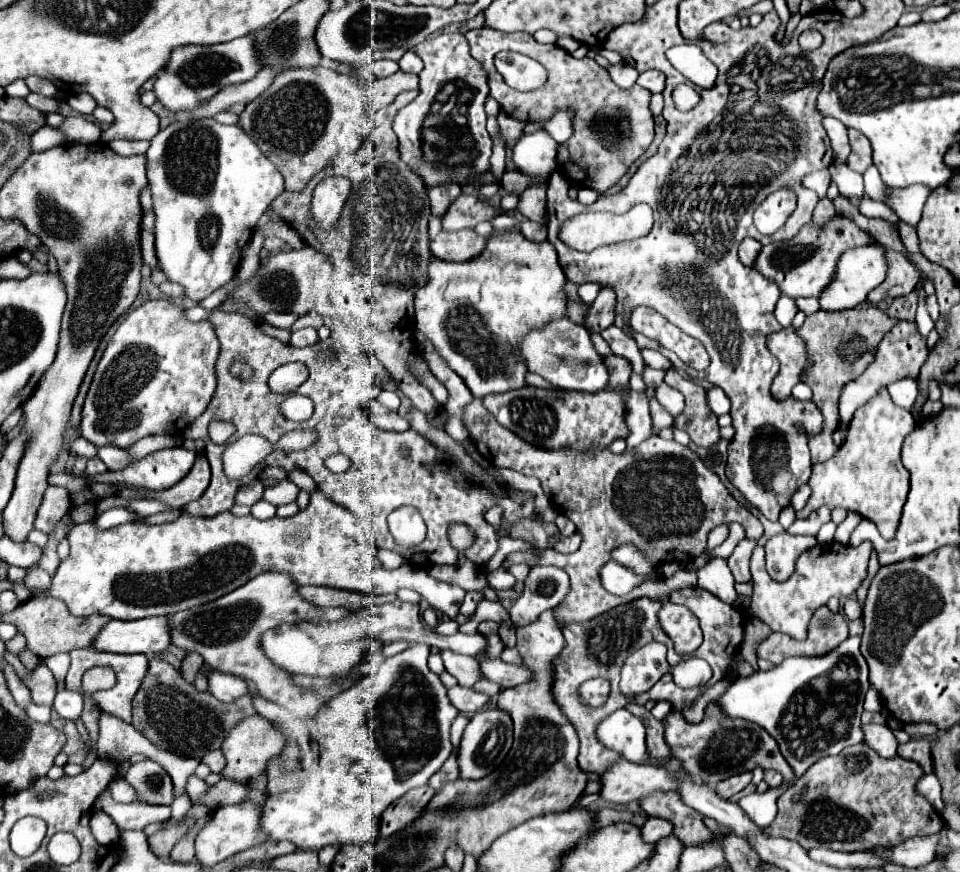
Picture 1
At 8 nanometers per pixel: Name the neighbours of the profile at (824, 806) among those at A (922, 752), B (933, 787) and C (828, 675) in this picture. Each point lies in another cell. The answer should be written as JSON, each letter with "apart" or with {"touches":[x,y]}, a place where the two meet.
{"A":{"touches":[911,760]},"B":{"touches":[924,797]},"C":{"touches":[827,756]}}

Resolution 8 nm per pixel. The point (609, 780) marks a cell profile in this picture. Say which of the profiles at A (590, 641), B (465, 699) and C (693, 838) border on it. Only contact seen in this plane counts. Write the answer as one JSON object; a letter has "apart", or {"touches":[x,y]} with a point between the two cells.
{"A":{"touches":[611,764]},"B":"apart","C":{"touches":[657,792]}}

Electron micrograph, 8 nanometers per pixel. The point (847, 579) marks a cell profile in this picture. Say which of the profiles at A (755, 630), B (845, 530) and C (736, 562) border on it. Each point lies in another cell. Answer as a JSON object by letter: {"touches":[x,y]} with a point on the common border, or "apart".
{"A":{"touches":[764,622]},"B":{"touches":[840,542]},"C":{"touches":[749,563]}}

